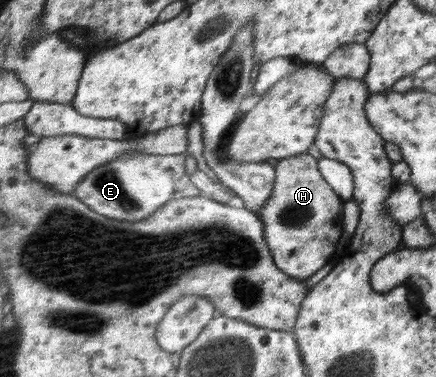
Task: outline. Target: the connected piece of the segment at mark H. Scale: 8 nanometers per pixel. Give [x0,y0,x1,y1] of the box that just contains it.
[259,151,343,280]

